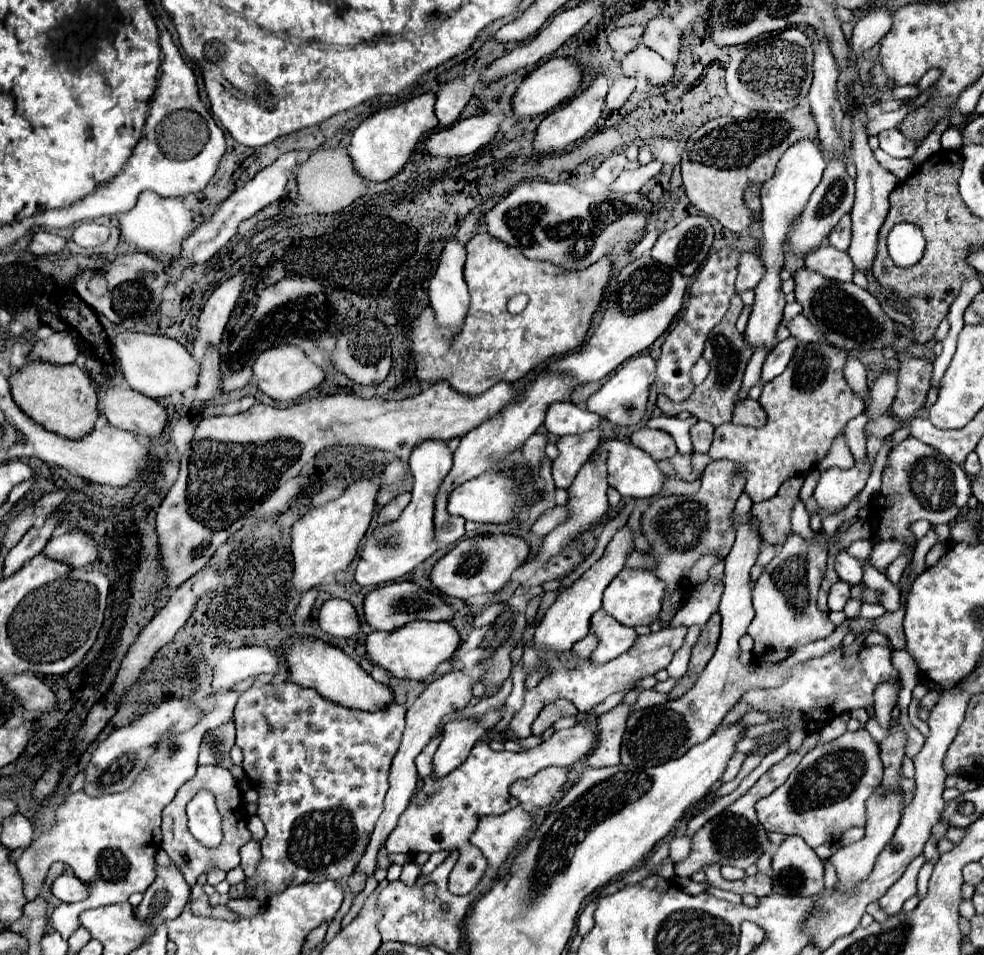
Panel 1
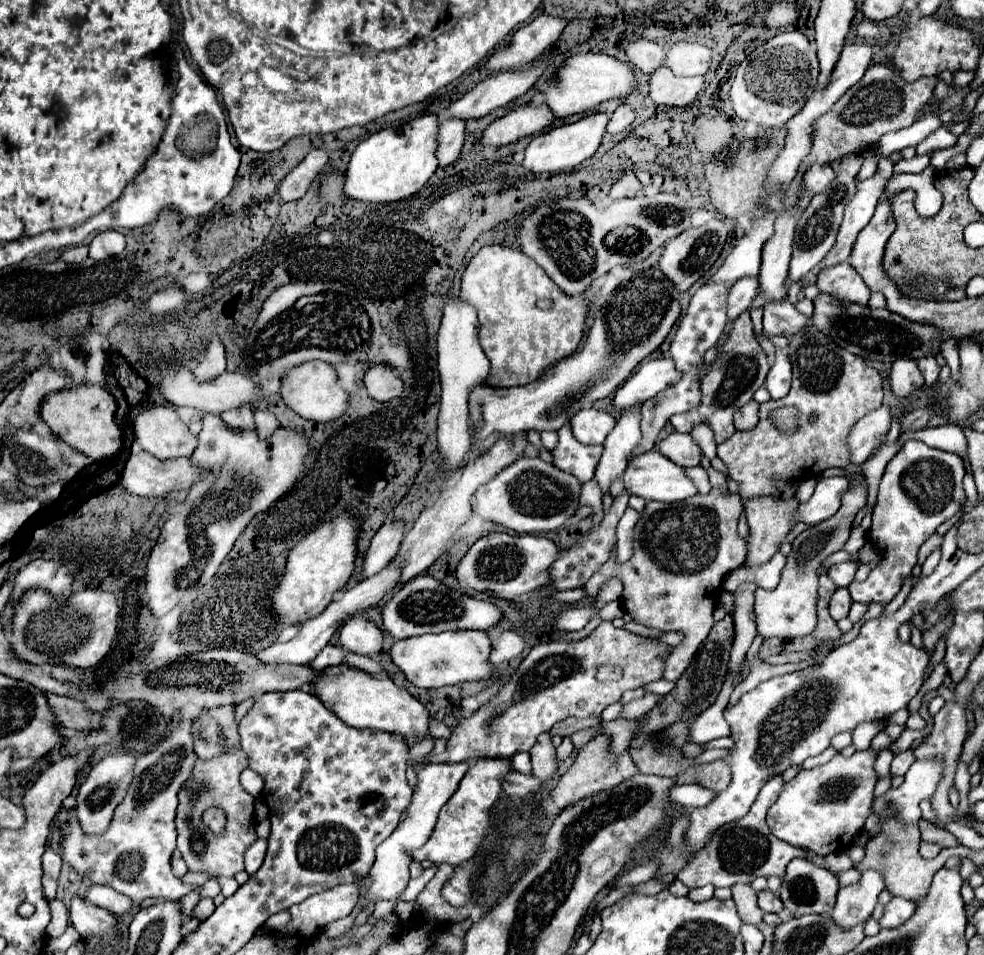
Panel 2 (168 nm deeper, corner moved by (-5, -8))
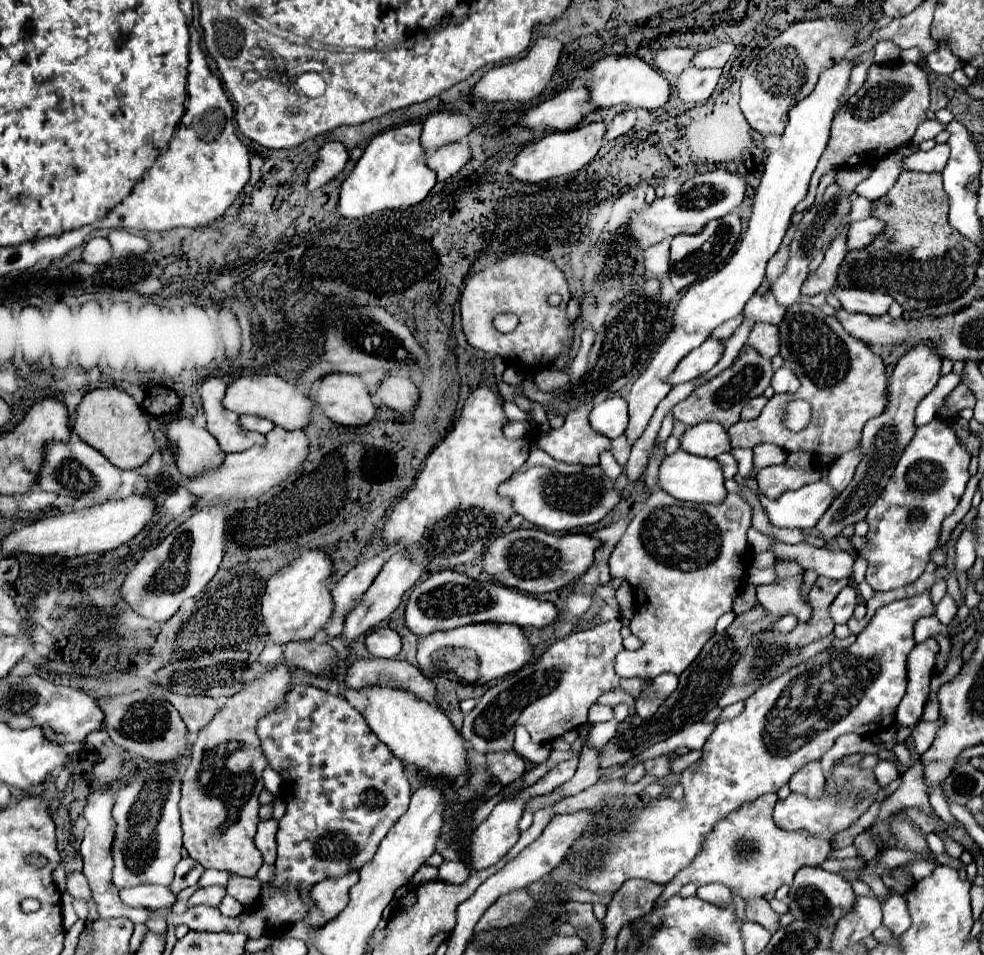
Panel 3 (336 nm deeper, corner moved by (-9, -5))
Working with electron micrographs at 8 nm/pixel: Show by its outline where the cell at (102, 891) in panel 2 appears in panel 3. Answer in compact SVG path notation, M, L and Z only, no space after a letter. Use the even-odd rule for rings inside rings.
M136 885L120 889L120 899L128 907L144 907L150 911L158 907L172 907L176 903L176 895L162 885Z

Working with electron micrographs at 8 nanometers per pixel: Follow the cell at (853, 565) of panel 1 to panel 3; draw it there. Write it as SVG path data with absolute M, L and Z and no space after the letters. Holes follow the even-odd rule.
M776 543L772 547L774 555L778 557L790 557L796 559L804 565L804 569L814 569L818 575L830 577L830 579L848 579L852 575L852 567L854 567L854 555L846 553L846 551L826 551L826 549L818 549L806 543L796 543L796 545L788 545L788 543Z

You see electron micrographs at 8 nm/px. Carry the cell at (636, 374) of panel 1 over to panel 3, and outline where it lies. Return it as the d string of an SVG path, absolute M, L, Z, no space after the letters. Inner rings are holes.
M706 339L700 347L692 349L684 361L680 361L676 365L676 369L664 379L668 385L678 385L678 383L686 383L694 377L700 377L704 373L708 373L722 357L724 347L718 339Z

